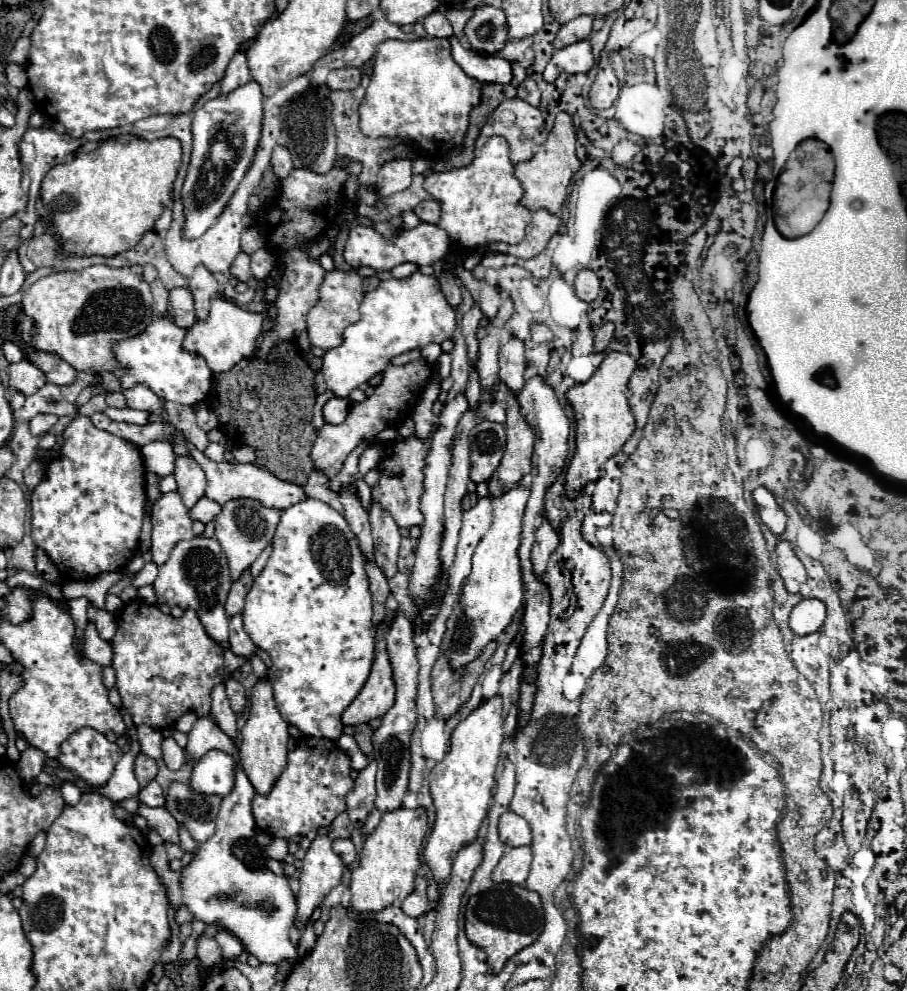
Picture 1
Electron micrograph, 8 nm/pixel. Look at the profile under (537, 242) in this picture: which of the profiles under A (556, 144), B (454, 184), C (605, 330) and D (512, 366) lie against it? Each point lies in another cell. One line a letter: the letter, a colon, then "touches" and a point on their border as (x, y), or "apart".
A: touches (546, 210)
B: touches (510, 243)
C: apart
D: apart

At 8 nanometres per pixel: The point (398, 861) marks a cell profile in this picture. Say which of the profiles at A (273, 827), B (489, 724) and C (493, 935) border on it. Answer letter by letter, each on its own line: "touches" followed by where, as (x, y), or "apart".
A: apart
B: touches (423, 843)
C: apart

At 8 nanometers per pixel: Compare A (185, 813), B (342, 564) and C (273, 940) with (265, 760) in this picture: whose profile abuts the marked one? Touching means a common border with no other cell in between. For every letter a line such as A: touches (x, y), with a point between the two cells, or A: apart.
A: apart
B: touches (275, 702)
C: touches (247, 778)

